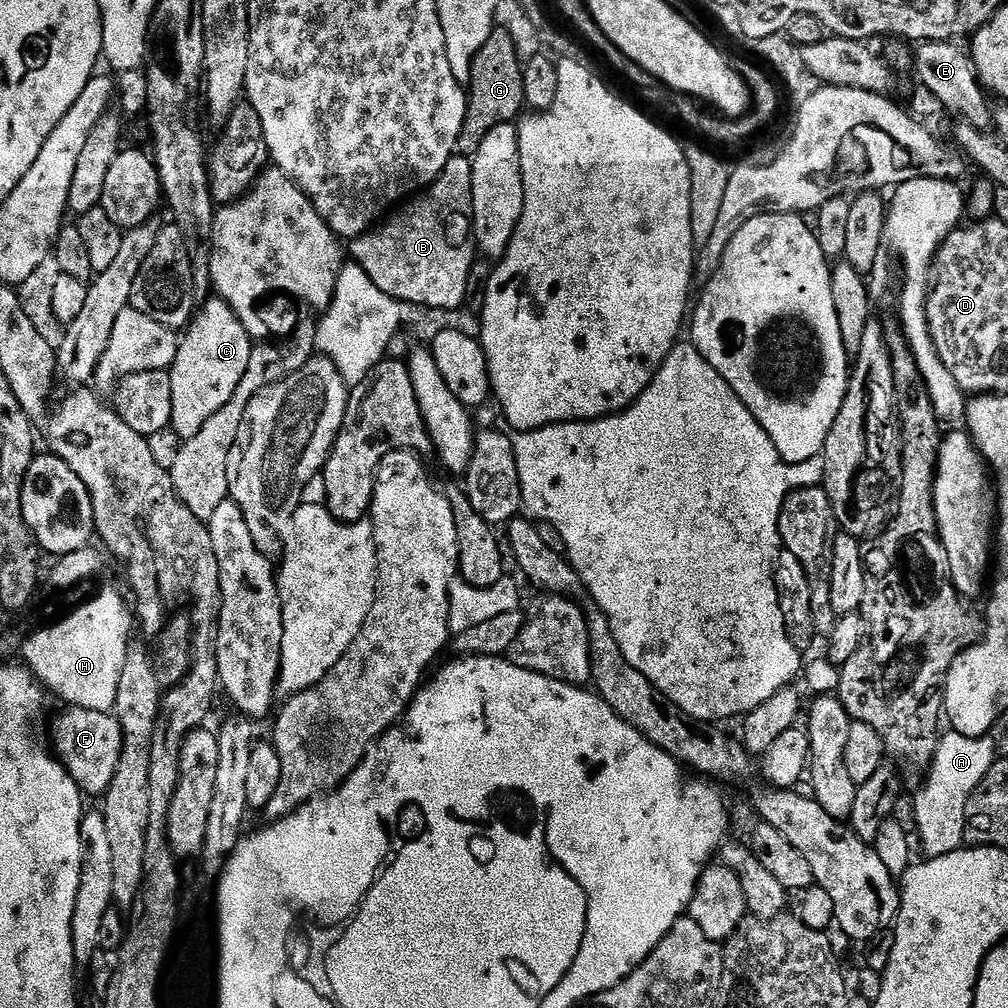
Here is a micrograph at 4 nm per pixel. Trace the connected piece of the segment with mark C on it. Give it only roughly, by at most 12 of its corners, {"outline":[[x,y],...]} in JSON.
{"outline":[[229,301],[199,305],[170,369],[170,428],[230,402],[254,339]]}

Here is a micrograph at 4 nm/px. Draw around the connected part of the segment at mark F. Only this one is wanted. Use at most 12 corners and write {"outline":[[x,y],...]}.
{"outline":[[71,706],[51,747],[85,797],[103,797],[124,745],[120,717]]}

